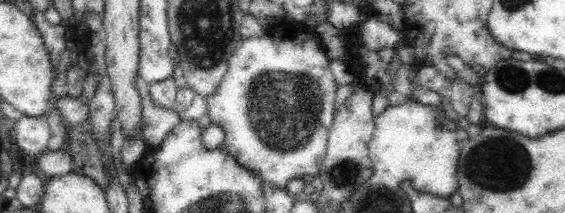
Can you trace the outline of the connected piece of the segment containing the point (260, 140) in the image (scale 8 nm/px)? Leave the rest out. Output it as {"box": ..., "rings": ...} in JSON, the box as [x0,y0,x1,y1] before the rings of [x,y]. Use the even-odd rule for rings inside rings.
{"box":[206,20,340,190],"rings":[[[283,20],[270,31],[271,35],[240,38],[222,83],[206,98],[211,123],[224,128],[223,147],[244,167],[256,171],[263,181],[284,190],[290,179],[308,181],[319,175],[335,114],[336,91],[340,88],[330,70],[331,59],[322,51],[315,32],[308,28],[304,35],[296,35],[297,30],[295,21]]]}

